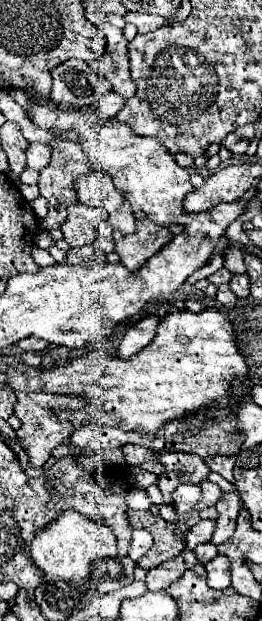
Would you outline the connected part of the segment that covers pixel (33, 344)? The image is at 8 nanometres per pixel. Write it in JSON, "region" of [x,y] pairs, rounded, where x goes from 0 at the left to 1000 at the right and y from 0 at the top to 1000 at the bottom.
{"region":[[[111,541],[111,544],[95,544],[95,548],[80,548],[73,554],[65,554],[80,564],[95,564],[95,567],[141,567],[141,564],[172,564],[187,554],[172,551],[172,548],[156,548],[156,544],[134,544],[134,541]]]}

